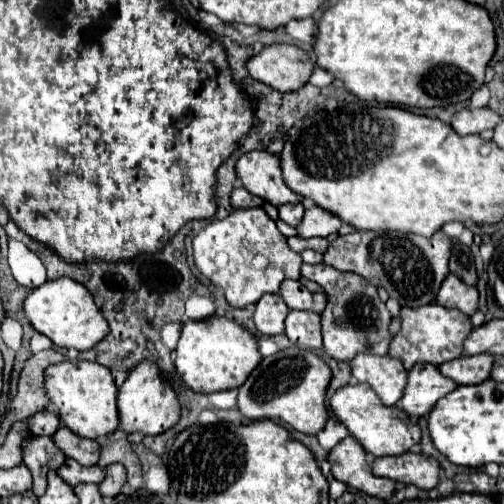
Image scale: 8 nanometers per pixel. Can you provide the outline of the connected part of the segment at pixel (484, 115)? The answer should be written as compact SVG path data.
M463 108L459 110L457 114L453 114L451 118L451 128L461 134L461 136L467 136L467 134L481 134L485 130L491 130L499 124L501 116L489 108Z

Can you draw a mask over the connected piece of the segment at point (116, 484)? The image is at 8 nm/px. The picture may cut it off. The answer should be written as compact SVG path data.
M111 464L105 468L105 480L99 484L99 492L103 498L113 498L119 494L125 484L125 468L121 464Z

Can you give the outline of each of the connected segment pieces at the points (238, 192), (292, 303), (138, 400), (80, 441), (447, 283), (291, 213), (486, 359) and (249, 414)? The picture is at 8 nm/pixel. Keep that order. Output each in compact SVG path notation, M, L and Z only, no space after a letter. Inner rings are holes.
M235 188L231 192L231 206L233 208L253 208L253 206L261 206L261 204L263 204L263 200L247 194L245 188Z
M283 280L279 294L291 310L309 310L321 314L327 304L325 294L311 294L299 280Z
M149 360L139 362L129 372L129 378L123 382L117 394L117 408L119 408L119 430L123 430L125 434L139 432L143 436L157 436L179 422L177 396L171 384L161 376L161 370Z
M59 428L53 434L55 446L67 456L77 460L83 466L93 466L97 464L99 458L99 444L95 440L89 438L81 438L77 434L73 434L69 428Z
M449 274L441 284L437 302L445 308L455 308L455 310L471 316L479 310L479 292L475 286L467 286L457 276Z
M301 202L279 206L279 218L289 226L297 226L301 222L301 218L303 218L303 212L305 212L305 208L303 208Z
M459 356L441 364L439 372L457 384L479 384L489 378L491 360L493 356Z
M291 346L259 362L259 366L249 374L247 382L239 386L237 408L249 420L265 418L289 424L291 428L303 434L317 434L327 422L325 390L329 380L331 370L315 352Z

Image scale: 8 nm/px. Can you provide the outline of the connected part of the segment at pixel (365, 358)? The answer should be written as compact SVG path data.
M359 354L351 360L351 374L357 382L369 384L385 406L395 406L403 396L407 370L403 364L389 356Z

